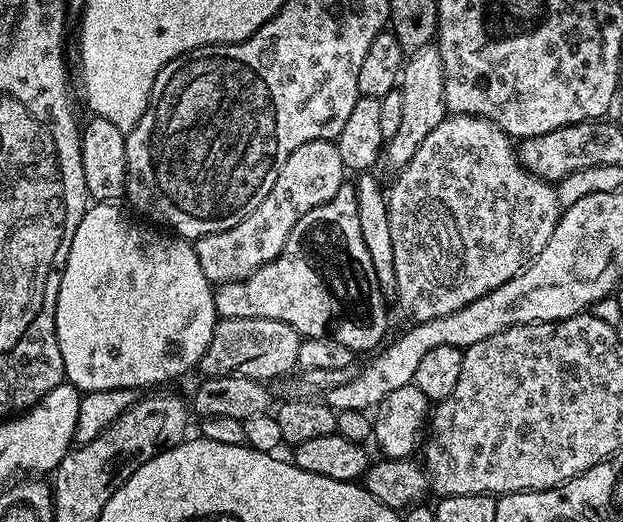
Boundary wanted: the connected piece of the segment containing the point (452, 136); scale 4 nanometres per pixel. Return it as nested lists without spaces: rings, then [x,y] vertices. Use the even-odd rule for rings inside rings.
[[[454,114],[444,118],[425,140],[421,140],[421,148],[413,152],[413,160],[405,164],[403,170],[394,175],[395,183],[387,190],[387,207],[389,208],[389,229],[393,232],[393,272],[395,273],[395,294],[399,298],[399,306],[412,319],[412,323],[428,322],[449,316],[449,312],[457,312],[473,300],[493,292],[501,284],[505,284],[513,276],[523,271],[523,267],[532,262],[545,248],[549,236],[553,236],[553,228],[559,223],[561,203],[559,191],[552,183],[537,175],[528,173],[526,167],[519,162],[519,155],[512,139],[505,131],[489,119],[478,118],[477,115]]]

